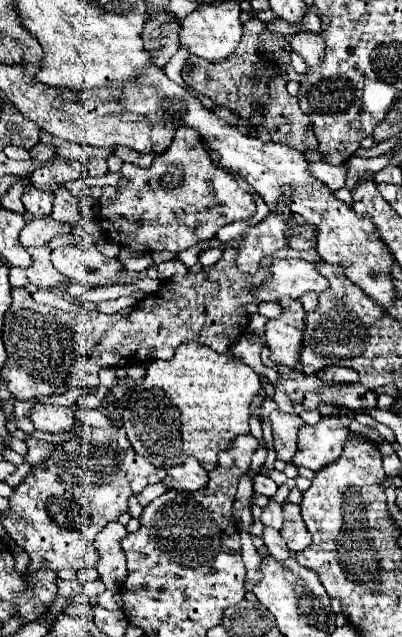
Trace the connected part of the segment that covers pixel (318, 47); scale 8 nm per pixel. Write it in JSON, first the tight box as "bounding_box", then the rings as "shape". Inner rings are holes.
{"bounding_box":[288,31,324,69],"shape":[[[296,31],[288,35],[288,41],[292,45],[292,51],[298,53],[310,69],[316,69],[320,65],[320,59],[324,57],[324,39],[318,33]]]}

